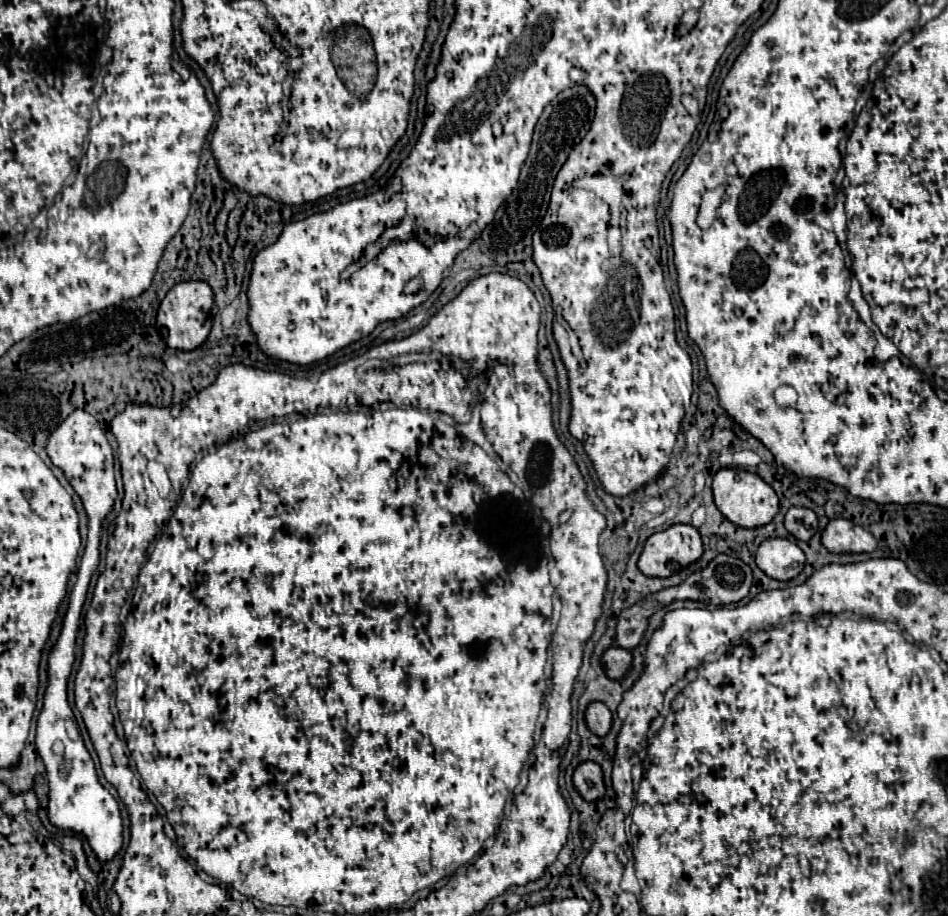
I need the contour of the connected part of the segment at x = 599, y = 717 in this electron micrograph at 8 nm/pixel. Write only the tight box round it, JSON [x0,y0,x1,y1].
[586,701,612,735]

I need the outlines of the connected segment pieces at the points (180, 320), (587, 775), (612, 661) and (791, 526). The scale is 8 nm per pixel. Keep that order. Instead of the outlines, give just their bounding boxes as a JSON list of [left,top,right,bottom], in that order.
[[156,281,214,351],[572,761,604,801],[600,645,632,679],[784,507,818,541]]

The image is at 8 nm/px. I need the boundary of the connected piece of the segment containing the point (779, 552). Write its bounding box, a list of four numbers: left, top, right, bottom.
[756,537,806,581]

